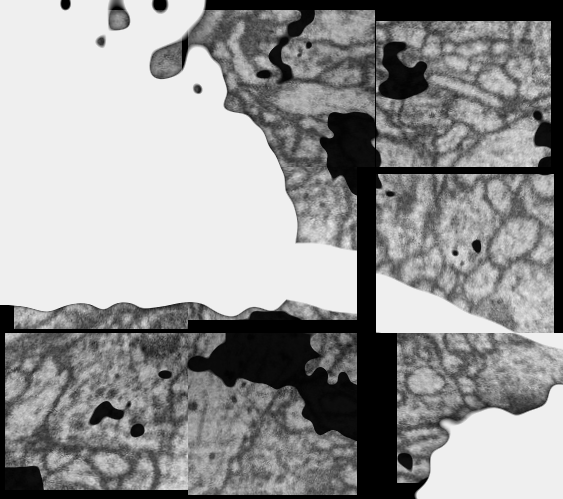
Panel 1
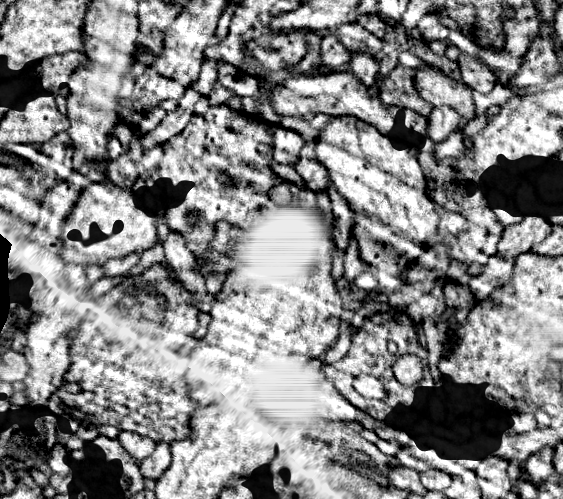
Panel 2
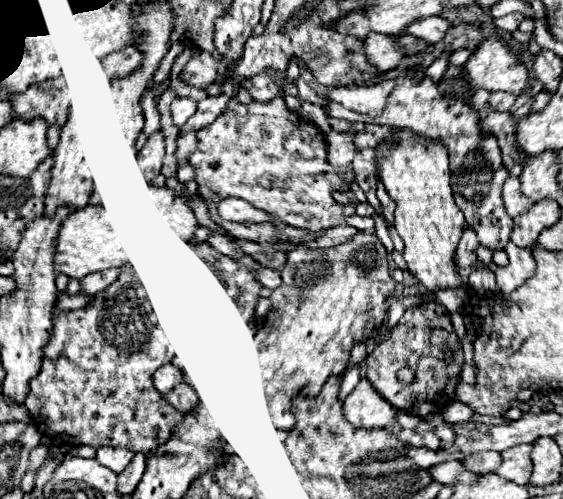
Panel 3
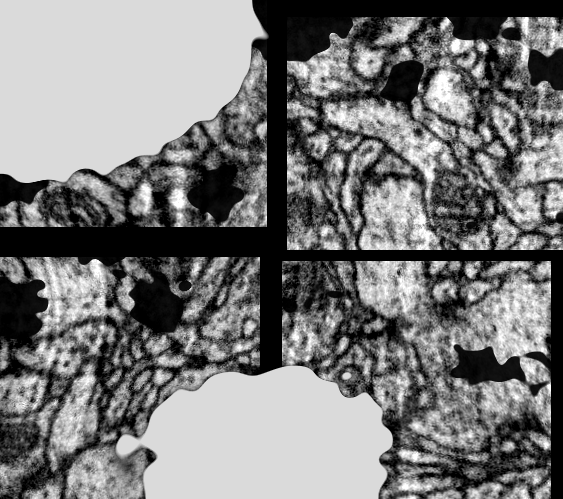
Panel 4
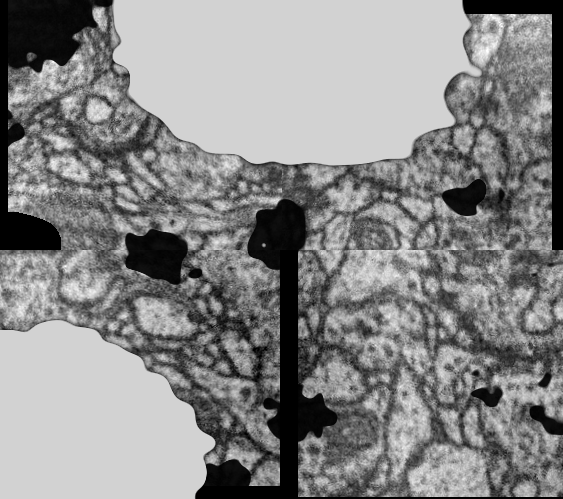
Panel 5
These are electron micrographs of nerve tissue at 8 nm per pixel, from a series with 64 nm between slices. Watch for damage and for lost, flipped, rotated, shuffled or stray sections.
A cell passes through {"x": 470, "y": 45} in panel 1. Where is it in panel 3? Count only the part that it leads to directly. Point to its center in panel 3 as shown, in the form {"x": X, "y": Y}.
{"x": 509, "y": 23}

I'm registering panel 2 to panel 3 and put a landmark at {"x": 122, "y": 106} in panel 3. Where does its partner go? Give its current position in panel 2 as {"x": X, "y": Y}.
{"x": 93, "y": 103}

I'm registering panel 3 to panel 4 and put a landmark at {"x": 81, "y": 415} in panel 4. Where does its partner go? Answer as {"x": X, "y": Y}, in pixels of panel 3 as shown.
{"x": 79, "y": 173}

